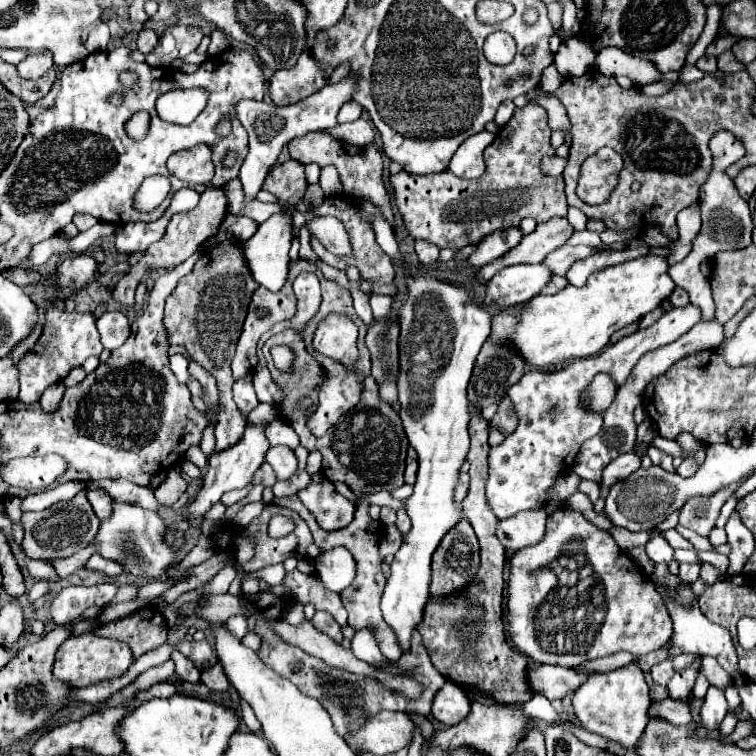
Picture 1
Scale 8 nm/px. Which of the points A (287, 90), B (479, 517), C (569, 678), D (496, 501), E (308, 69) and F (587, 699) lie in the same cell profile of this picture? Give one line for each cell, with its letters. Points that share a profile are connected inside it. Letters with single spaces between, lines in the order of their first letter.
A E
B
C
D
F

